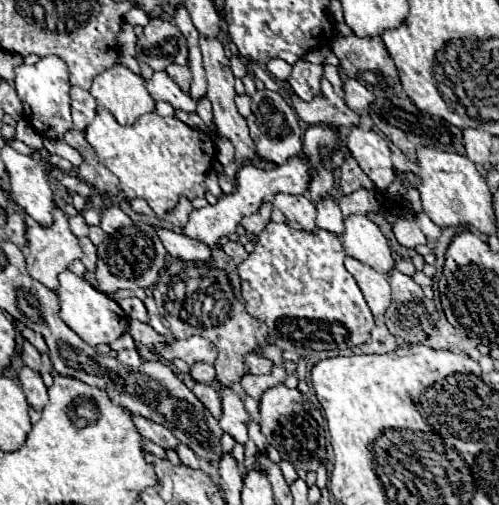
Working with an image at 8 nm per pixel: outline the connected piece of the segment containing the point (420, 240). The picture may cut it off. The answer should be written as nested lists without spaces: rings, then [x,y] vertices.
[[[400,218],[394,224],[394,234],[400,240],[402,246],[408,248],[416,248],[420,244],[426,244],[426,236],[422,234],[422,230],[414,224],[412,218]]]

